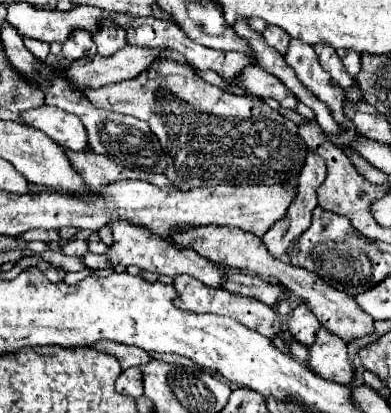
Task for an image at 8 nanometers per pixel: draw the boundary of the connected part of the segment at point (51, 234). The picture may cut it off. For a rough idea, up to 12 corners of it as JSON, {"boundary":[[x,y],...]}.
{"boundary":[[26,231],[24,241],[58,241],[58,231]]}

